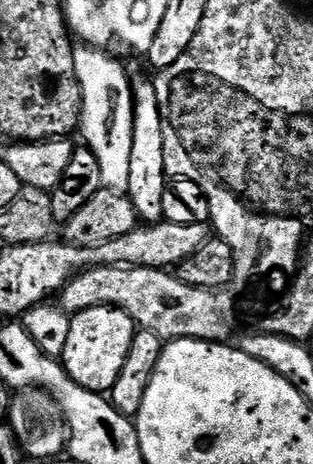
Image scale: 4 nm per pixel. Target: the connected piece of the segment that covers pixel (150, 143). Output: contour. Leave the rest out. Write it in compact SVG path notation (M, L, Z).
M151 79L136 80L132 86L134 112L134 146L130 146L130 182L126 194L131 198L137 217L149 224L159 224L162 214L162 194L166 183L164 147L162 146L162 114L158 106L156 85Z

